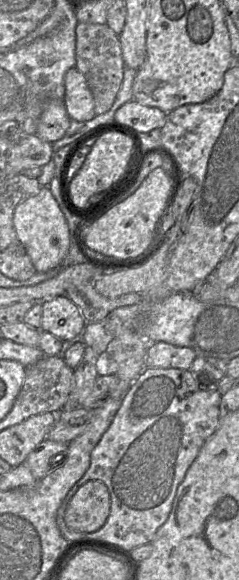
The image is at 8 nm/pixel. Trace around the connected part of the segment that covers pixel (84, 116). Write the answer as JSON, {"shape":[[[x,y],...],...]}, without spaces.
{"shape":[[[75,67],[64,76],[64,105],[69,117],[76,121],[89,121],[95,116],[94,98],[85,76]]]}

